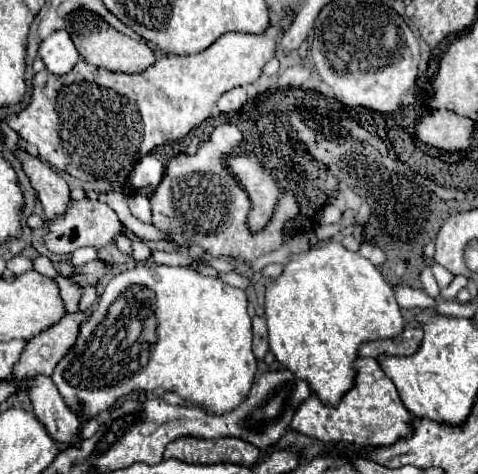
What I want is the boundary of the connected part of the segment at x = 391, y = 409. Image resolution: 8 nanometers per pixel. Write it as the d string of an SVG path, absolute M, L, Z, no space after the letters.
M359 358L355 362L355 386L343 396L337 408L325 406L311 394L295 412L293 428L321 442L351 442L357 446L391 446L401 438L413 436L413 414L403 406L395 384L385 376L377 358Z

